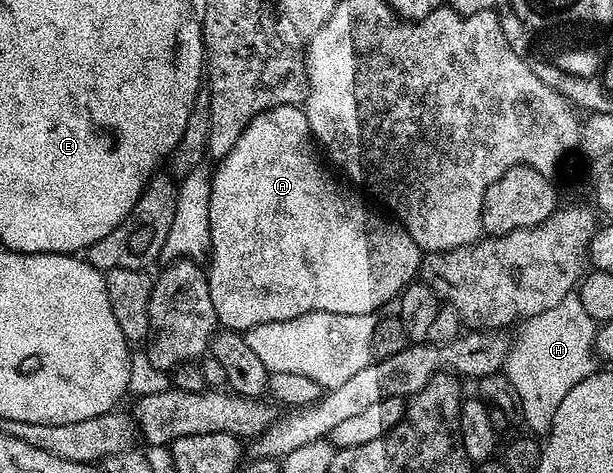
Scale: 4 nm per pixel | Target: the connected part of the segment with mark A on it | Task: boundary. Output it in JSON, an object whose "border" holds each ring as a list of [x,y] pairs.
{"border":[[[282,105],[281,107],[275,107],[269,111],[258,113],[258,117],[254,117],[250,121],[250,125],[246,125],[246,129],[242,129],[242,135],[238,137],[238,141],[234,141],[234,149],[230,149],[230,153],[226,153],[226,157],[219,160],[217,167],[220,168],[218,168],[217,171],[213,170],[211,172],[210,178],[212,180],[212,188],[210,189],[210,237],[212,238],[212,246],[210,248],[210,260],[212,259],[212,264],[207,264],[206,274],[208,277],[208,288],[210,289],[210,301],[214,301],[216,318],[221,328],[244,333],[247,332],[247,327],[260,327],[263,323],[276,323],[272,325],[288,325],[298,317],[302,317],[311,311],[325,311],[326,313],[376,313],[379,312],[378,309],[383,305],[383,303],[388,303],[391,299],[393,302],[393,300],[400,295],[401,291],[403,291],[409,283],[413,282],[413,280],[417,278],[422,262],[422,252],[418,244],[416,244],[416,242],[410,237],[410,233],[405,231],[404,228],[400,226],[399,222],[391,221],[392,223],[387,223],[382,216],[371,215],[371,213],[368,212],[367,205],[364,204],[358,196],[351,195],[348,191],[340,191],[339,185],[332,180],[331,173],[333,174],[333,172],[329,170],[327,166],[325,166],[326,168],[320,167],[319,158],[321,159],[321,156],[318,154],[317,144],[313,140],[312,130],[308,124],[308,119],[304,116],[303,106],[297,105],[291,107],[290,105]]]}

